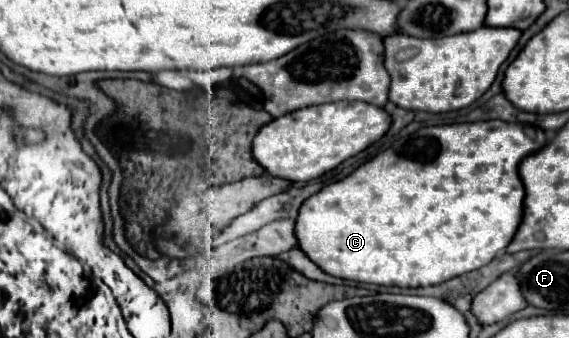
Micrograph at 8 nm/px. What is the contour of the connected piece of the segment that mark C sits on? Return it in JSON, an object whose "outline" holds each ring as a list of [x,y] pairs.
{"outline":[[[488,120],[488,122],[472,122],[472,124],[442,124],[442,126],[426,126],[414,132],[406,140],[394,142],[390,148],[376,154],[372,160],[362,164],[358,170],[354,170],[350,176],[346,176],[340,182],[332,182],[324,186],[318,194],[312,194],[302,204],[302,210],[296,218],[296,238],[298,248],[326,274],[342,278],[342,280],[354,280],[362,284],[376,284],[376,286],[398,286],[398,288],[420,288],[420,286],[434,286],[442,284],[450,278],[462,276],[470,270],[482,268],[488,264],[500,250],[504,250],[514,232],[518,230],[518,224],[522,220],[522,200],[524,200],[524,186],[518,176],[518,164],[526,154],[532,154],[546,144],[546,132],[538,128],[538,132],[532,126],[524,124],[510,124],[502,120]]]}

